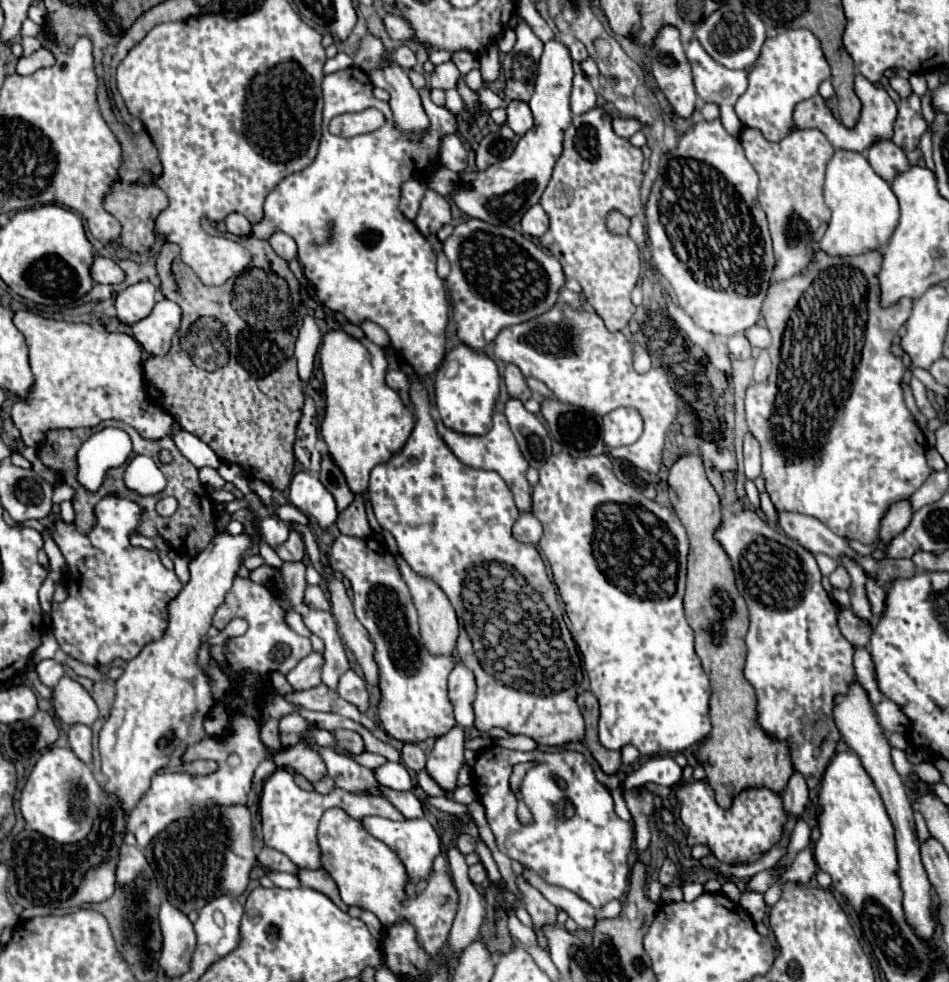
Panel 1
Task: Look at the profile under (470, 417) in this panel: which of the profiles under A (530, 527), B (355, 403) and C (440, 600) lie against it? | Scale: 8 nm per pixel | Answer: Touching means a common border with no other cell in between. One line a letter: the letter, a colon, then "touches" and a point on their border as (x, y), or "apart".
A: apart
B: apart
C: apart

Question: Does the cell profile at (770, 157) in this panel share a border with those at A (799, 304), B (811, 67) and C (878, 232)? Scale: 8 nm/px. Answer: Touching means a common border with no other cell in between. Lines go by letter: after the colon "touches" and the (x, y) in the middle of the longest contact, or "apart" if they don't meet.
A: touches (797, 273)
B: touches (765, 137)
C: touches (824, 199)

